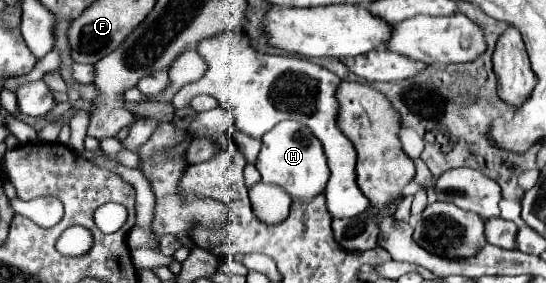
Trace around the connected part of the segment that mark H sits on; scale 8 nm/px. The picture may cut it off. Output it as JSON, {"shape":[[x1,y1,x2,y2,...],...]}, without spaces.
{"shape":[[281,121,263,135,263,145,255,167,261,173,261,181,283,185,291,197,299,197,301,201,309,201,309,197,323,193,329,177,327,157,319,145,319,139,311,133,311,129,299,125,299,121]]}

